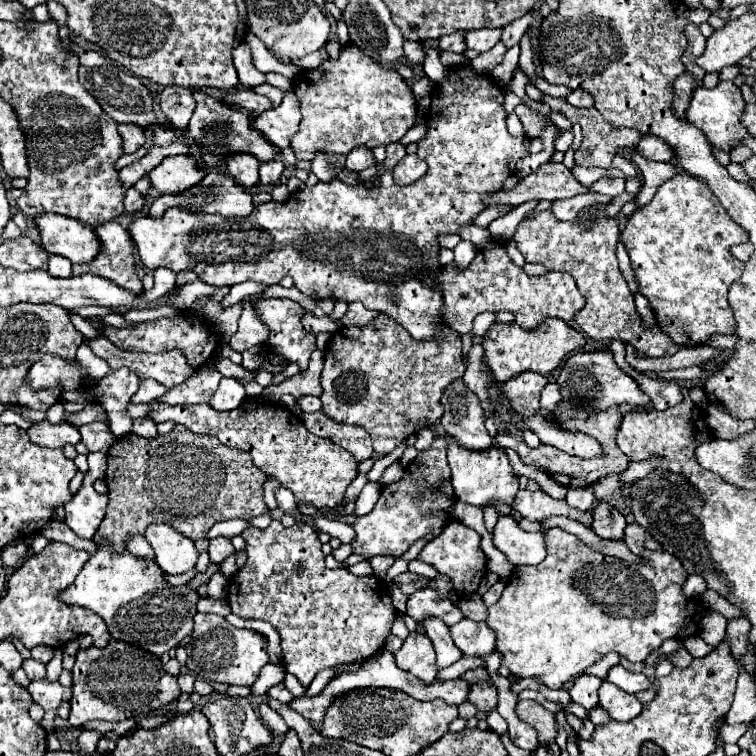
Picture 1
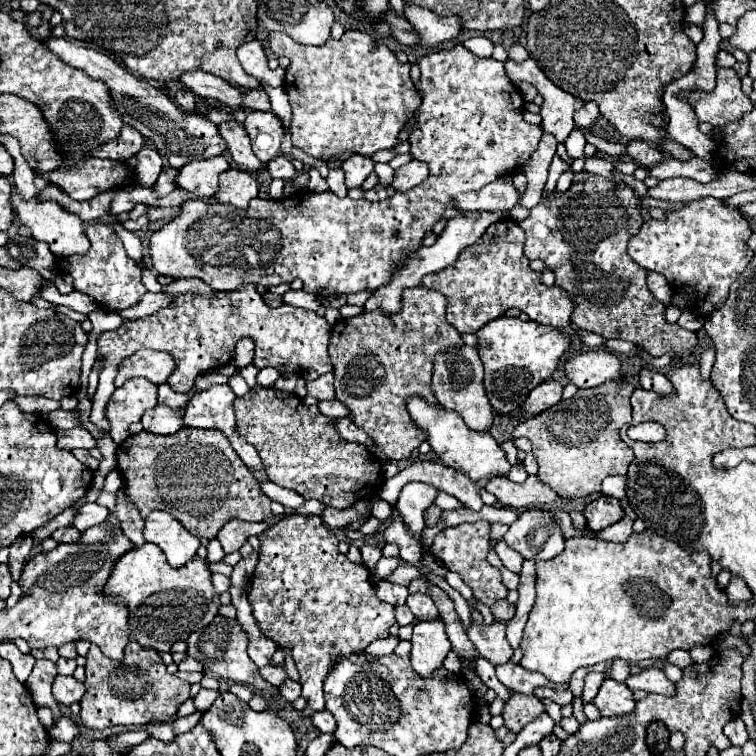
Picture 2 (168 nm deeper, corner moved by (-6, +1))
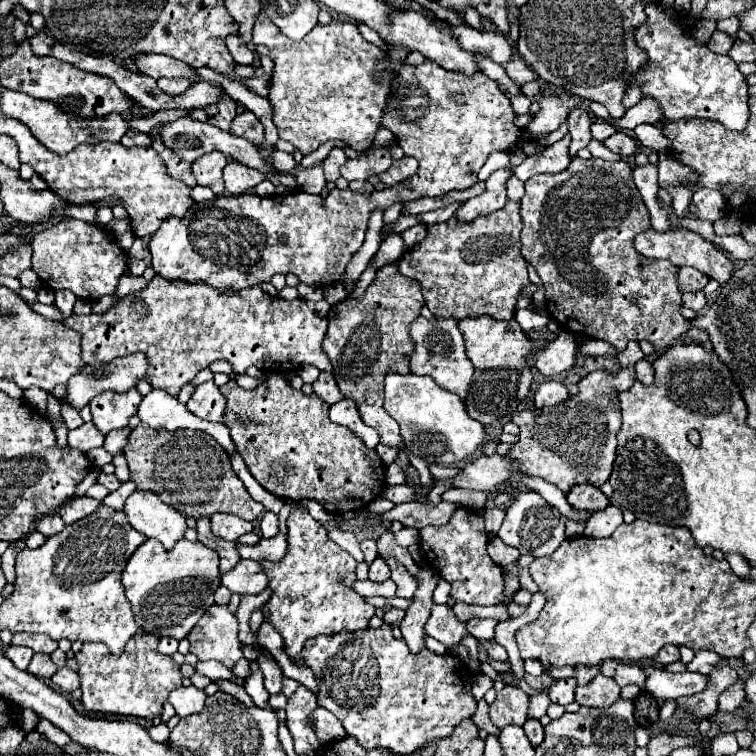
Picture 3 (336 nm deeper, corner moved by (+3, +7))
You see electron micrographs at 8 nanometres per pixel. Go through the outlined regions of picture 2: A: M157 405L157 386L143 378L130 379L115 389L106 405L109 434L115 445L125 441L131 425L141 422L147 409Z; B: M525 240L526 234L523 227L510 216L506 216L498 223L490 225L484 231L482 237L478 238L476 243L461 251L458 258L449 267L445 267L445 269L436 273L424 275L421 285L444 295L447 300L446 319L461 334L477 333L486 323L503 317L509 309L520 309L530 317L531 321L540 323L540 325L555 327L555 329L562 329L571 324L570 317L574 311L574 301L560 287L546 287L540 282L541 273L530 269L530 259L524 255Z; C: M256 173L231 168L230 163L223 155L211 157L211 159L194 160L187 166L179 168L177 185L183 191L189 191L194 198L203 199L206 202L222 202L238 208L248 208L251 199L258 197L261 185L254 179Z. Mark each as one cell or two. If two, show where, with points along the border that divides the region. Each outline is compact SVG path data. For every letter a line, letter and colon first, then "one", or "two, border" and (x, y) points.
A: one
B: one
C: two, border (230, 169), (224, 170), (218, 176), (216, 200)

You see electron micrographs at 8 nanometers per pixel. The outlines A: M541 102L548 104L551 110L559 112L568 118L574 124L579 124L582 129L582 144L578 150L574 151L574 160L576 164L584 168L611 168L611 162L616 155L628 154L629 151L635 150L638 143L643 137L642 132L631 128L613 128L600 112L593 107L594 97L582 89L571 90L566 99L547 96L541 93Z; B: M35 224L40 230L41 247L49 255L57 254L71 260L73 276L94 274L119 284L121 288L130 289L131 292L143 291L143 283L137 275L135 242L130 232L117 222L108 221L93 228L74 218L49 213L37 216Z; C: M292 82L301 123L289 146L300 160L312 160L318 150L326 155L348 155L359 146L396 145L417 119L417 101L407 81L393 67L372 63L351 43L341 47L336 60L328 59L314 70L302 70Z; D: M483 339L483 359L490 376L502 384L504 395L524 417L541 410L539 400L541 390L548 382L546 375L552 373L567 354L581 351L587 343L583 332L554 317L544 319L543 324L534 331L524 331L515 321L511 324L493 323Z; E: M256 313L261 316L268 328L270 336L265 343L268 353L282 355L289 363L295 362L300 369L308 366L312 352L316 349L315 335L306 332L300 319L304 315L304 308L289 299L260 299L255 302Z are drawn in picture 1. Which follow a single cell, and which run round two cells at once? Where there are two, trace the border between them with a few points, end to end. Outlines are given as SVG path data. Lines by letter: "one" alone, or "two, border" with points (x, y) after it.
A: two, border (564, 99), (577, 107), (592, 107)
B: two, border (94, 228), (100, 242), (98, 254), (87, 262), (73, 264)
C: one
D: two, border (545, 375), (526, 370), (512, 375), (502, 384)
E: one

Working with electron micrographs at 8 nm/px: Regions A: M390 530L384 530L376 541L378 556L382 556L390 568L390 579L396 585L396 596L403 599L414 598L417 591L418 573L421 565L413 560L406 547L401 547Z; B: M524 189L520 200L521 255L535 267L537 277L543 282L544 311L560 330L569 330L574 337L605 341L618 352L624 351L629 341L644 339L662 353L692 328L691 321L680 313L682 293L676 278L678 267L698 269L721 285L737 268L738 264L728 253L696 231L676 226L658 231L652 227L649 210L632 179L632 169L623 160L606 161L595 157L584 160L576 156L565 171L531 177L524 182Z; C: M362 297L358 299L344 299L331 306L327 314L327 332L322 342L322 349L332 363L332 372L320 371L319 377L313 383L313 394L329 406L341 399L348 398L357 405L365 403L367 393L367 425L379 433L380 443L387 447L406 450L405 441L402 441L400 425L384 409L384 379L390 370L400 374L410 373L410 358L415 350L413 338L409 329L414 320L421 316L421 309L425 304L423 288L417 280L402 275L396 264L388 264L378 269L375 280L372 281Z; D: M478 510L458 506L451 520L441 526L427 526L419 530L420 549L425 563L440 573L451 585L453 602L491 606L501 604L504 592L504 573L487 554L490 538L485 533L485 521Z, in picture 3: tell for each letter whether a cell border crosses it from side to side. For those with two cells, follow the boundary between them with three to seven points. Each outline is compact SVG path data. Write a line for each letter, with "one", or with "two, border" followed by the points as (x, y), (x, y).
A: two, border (383, 557), (395, 558), (415, 580)
B: two, border (651, 227), (639, 232), (634, 237), (633, 247), (647, 258), (665, 259), (677, 267)
C: two, border (332, 372), (336, 386), (344, 397)
D: one

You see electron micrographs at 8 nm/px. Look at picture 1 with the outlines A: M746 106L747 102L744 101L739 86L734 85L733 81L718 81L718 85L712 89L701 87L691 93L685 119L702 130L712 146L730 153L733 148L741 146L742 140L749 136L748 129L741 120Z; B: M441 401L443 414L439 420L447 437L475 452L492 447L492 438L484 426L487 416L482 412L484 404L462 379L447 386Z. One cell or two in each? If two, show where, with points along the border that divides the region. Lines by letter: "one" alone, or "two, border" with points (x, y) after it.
A: one
B: one

